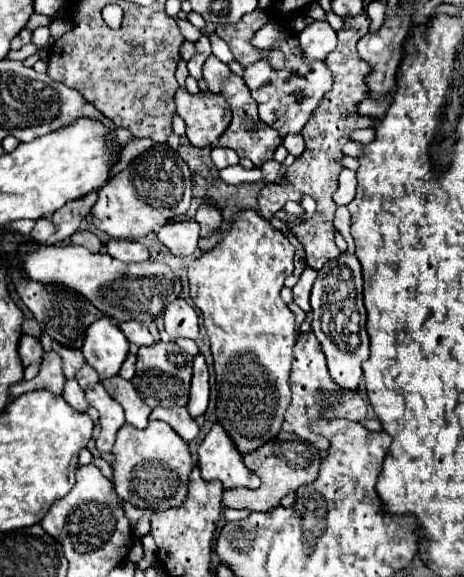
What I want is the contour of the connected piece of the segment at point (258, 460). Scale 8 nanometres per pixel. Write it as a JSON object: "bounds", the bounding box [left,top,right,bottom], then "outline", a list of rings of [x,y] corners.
{"bounds":[222,431,320,513],"outline":[[[280,431],[274,441],[262,445],[258,451],[252,451],[248,455],[244,455],[244,465],[260,477],[262,485],[256,491],[242,489],[242,487],[224,491],[222,503],[230,509],[248,509],[248,511],[268,513],[268,511],[272,511],[274,507],[280,505],[280,499],[284,495],[294,493],[298,487],[308,485],[316,479],[318,467],[320,467],[320,455],[314,447],[310,447],[308,443],[296,439],[296,435]]]}

